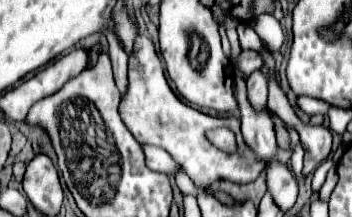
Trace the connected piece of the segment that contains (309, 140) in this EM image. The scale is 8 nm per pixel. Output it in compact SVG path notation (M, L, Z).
M297 116L289 118L287 124L297 130L299 138L301 138L301 146L305 148L303 176L307 176L309 172L313 172L329 156L331 144L333 144L333 132L325 126L315 126L315 124L303 122Z

